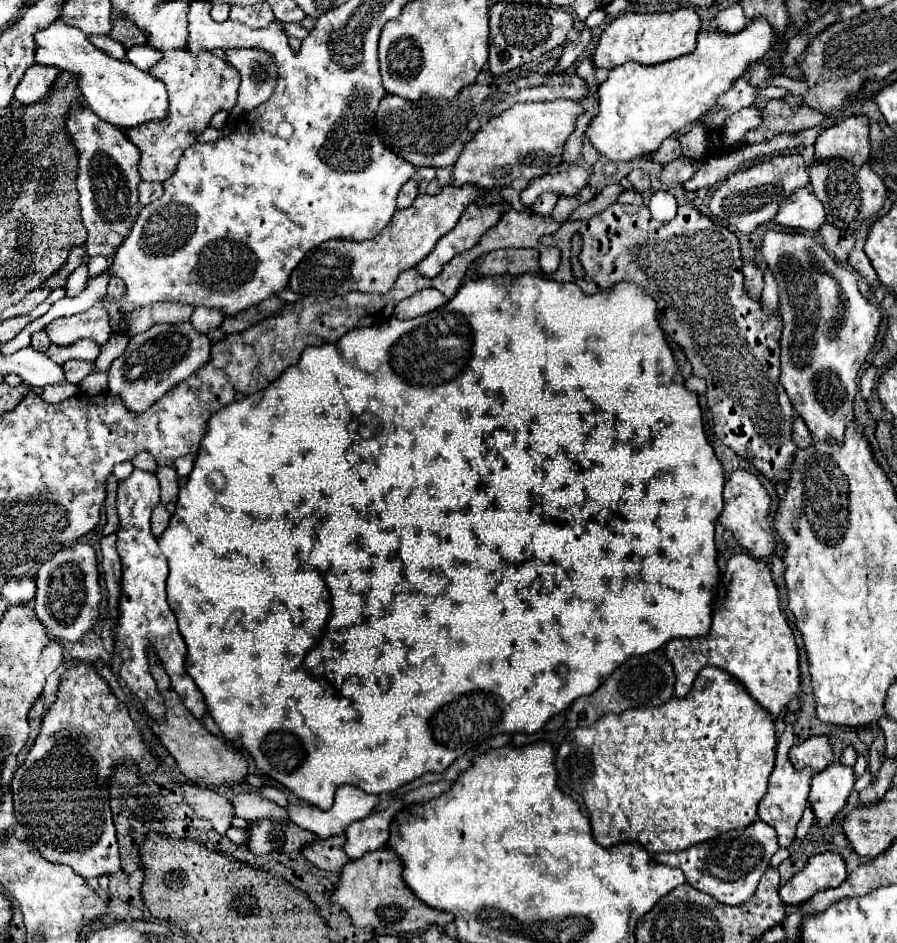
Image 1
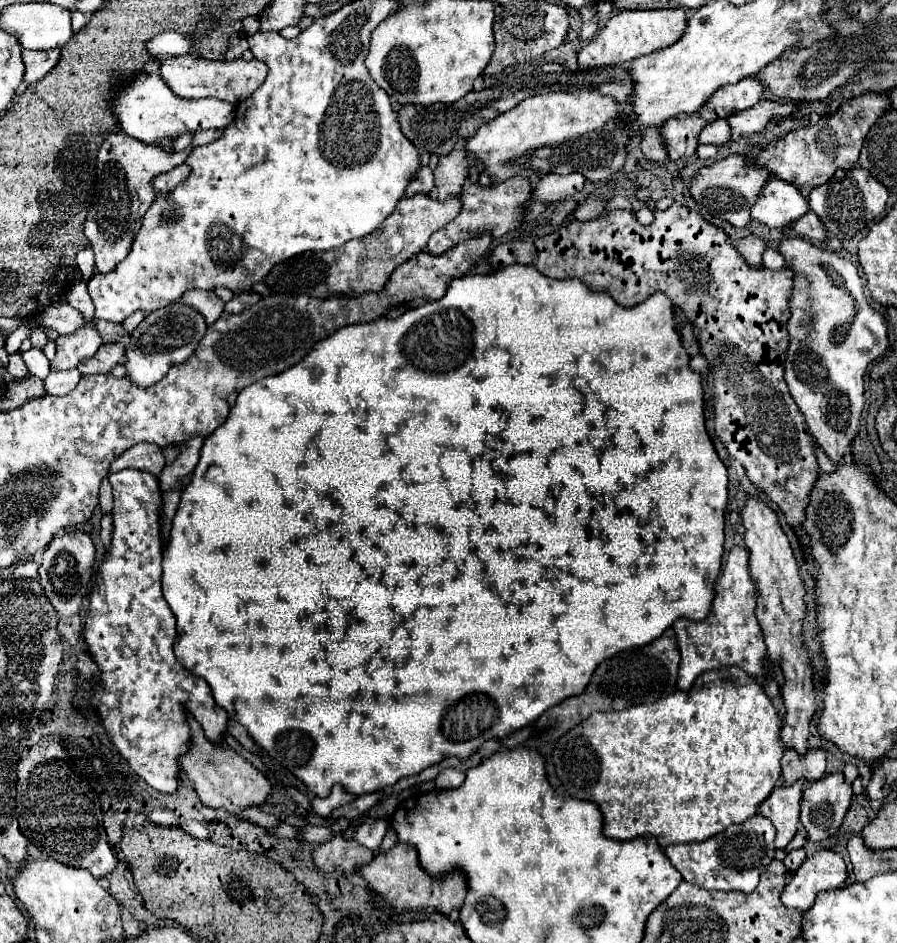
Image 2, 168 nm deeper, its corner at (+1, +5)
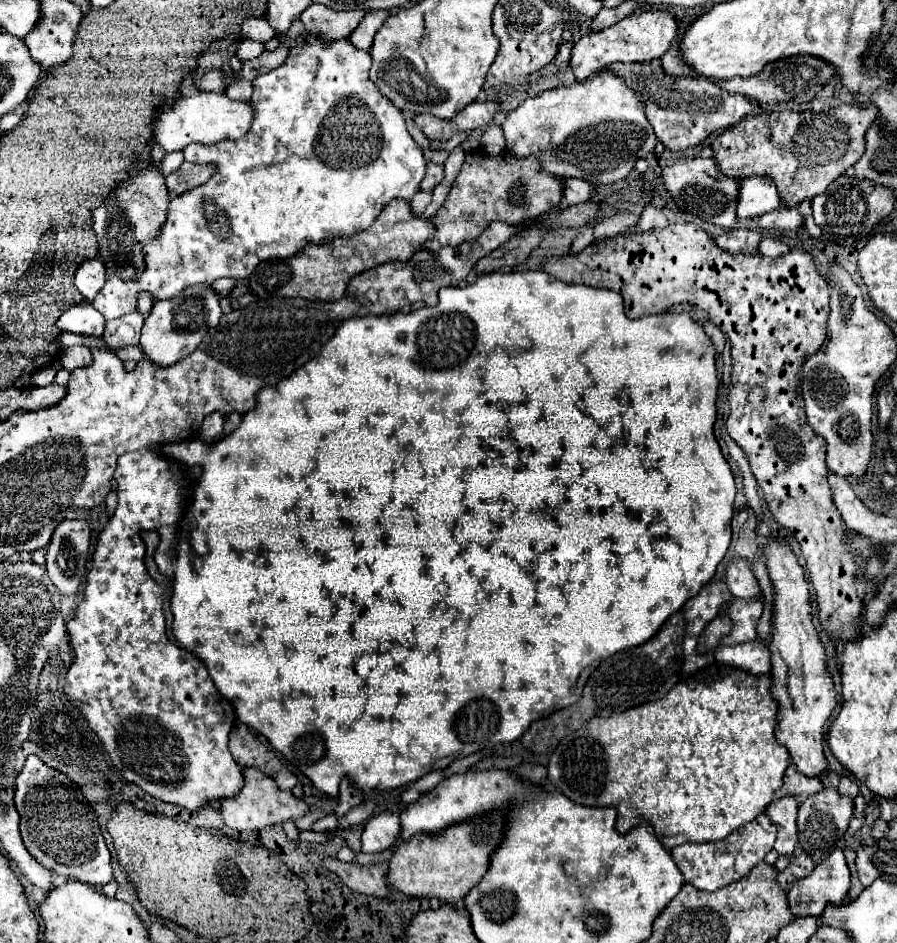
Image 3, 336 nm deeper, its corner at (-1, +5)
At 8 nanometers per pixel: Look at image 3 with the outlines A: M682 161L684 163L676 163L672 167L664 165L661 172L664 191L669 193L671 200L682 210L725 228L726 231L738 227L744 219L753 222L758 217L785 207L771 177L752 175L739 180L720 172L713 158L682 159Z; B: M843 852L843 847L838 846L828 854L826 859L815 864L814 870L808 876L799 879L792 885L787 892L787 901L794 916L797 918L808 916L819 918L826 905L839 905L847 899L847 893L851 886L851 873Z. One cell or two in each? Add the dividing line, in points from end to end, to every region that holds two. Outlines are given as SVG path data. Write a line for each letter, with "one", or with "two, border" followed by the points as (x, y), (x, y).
A: two, border (740, 180), (736, 202), (736, 215), (740, 221)
B: one

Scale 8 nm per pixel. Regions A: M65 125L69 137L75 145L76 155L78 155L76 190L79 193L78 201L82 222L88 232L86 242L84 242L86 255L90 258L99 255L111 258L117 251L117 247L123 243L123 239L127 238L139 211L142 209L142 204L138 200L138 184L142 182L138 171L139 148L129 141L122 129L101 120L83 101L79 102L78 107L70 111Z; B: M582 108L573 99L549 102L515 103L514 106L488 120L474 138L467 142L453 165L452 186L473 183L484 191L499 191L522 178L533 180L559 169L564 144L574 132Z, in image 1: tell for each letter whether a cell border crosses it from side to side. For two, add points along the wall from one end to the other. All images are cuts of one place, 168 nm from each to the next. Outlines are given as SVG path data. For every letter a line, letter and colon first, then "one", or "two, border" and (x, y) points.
A: one
B: one

